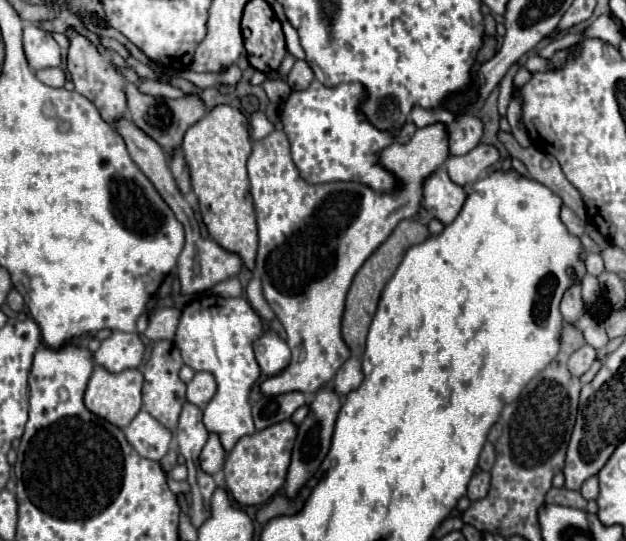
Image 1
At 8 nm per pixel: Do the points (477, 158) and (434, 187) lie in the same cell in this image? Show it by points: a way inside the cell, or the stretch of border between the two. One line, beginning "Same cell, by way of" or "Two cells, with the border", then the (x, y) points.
Two cells, with the border (444, 167), (448, 172), (449, 178), (455, 184), (467, 188)

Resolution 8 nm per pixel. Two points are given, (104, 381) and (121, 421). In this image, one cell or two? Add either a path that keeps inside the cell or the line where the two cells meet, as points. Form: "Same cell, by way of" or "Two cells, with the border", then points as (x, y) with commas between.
Same cell, by way of (112, 402)

